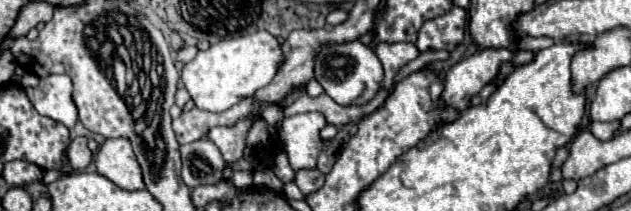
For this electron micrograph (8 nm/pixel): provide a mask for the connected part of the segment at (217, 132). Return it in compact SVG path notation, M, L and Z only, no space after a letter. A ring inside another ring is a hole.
M254 102L254 114L252 116L246 116L242 120L238 120L238 124L230 126L230 128L222 128L222 126L216 126L208 132L208 138L220 148L224 160L228 164L236 162L242 158L242 152L244 152L244 146L246 146L246 134L252 126L252 122L256 122L260 116L260 110L262 110L262 102Z

